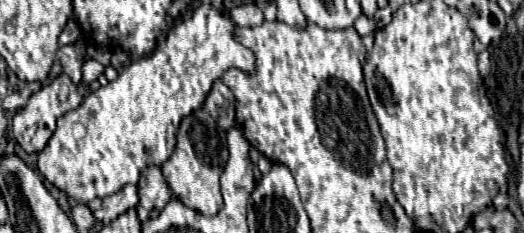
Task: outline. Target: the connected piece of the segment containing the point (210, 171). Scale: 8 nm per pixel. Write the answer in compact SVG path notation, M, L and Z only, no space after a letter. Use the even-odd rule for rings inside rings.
M199 109L181 121L175 153L161 165L161 171L169 189L183 205L203 213L205 217L213 217L223 207L219 177L225 169L225 163L227 163L225 133L219 131L215 119L211 119L203 109Z

